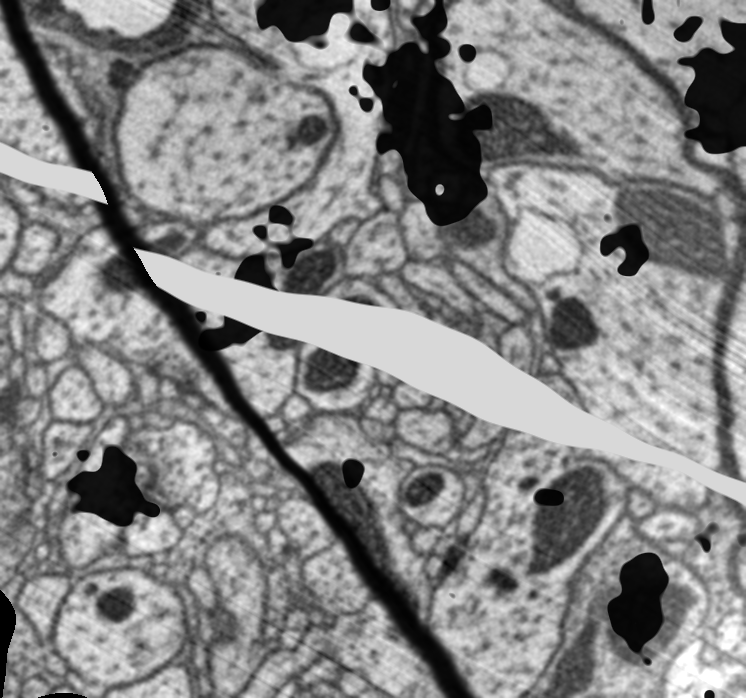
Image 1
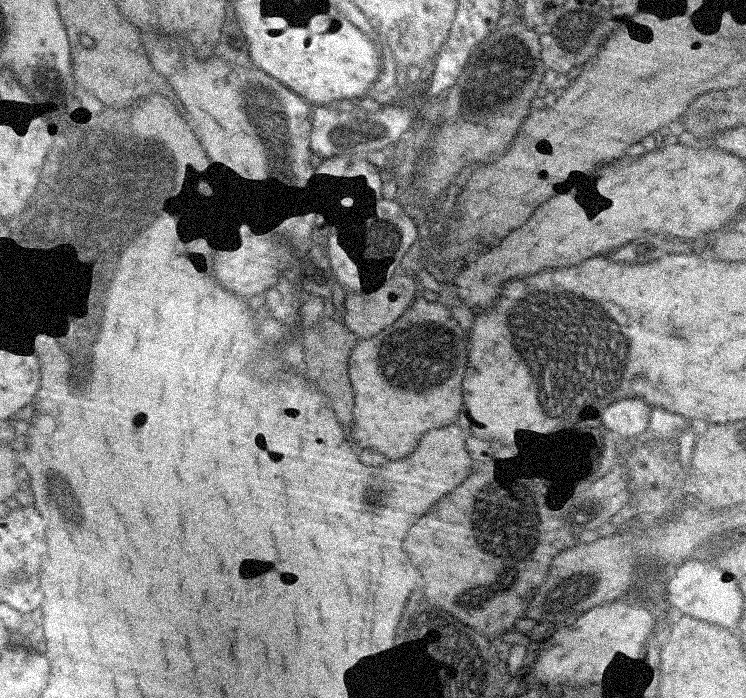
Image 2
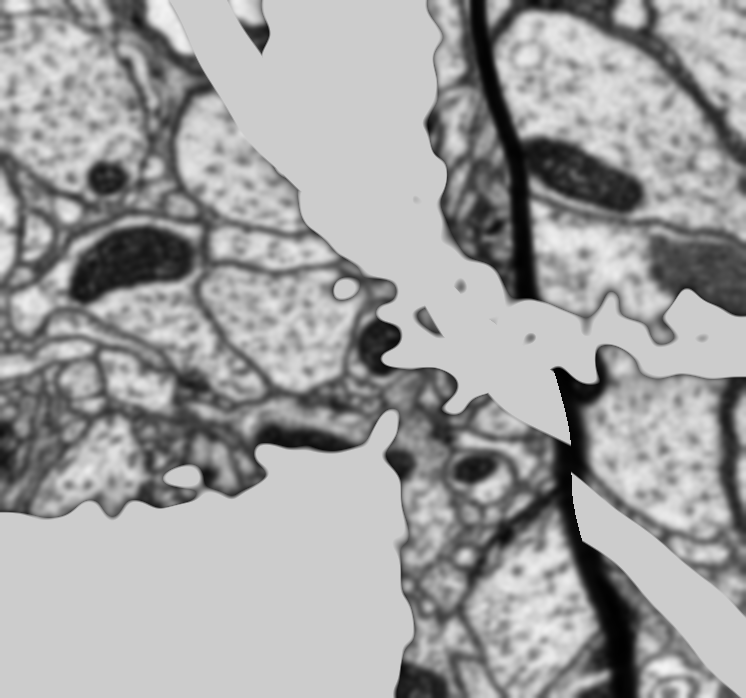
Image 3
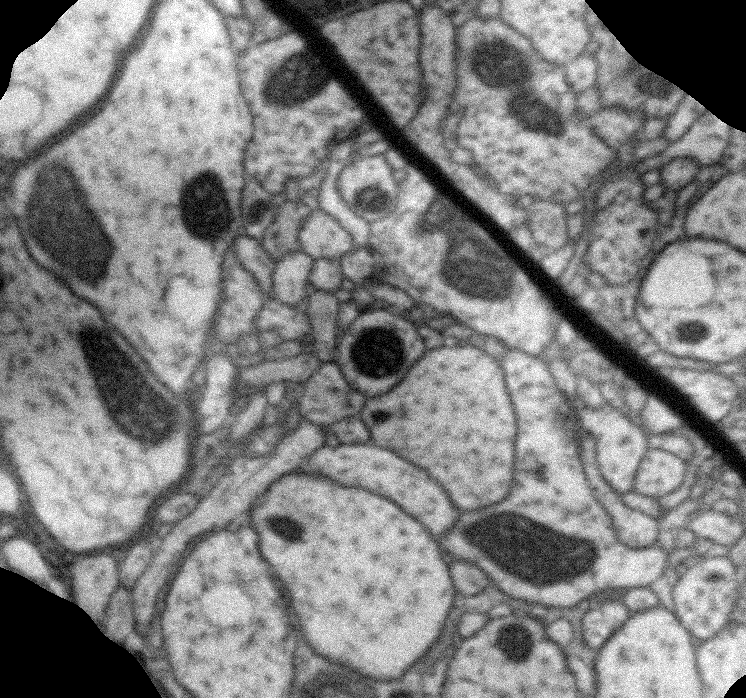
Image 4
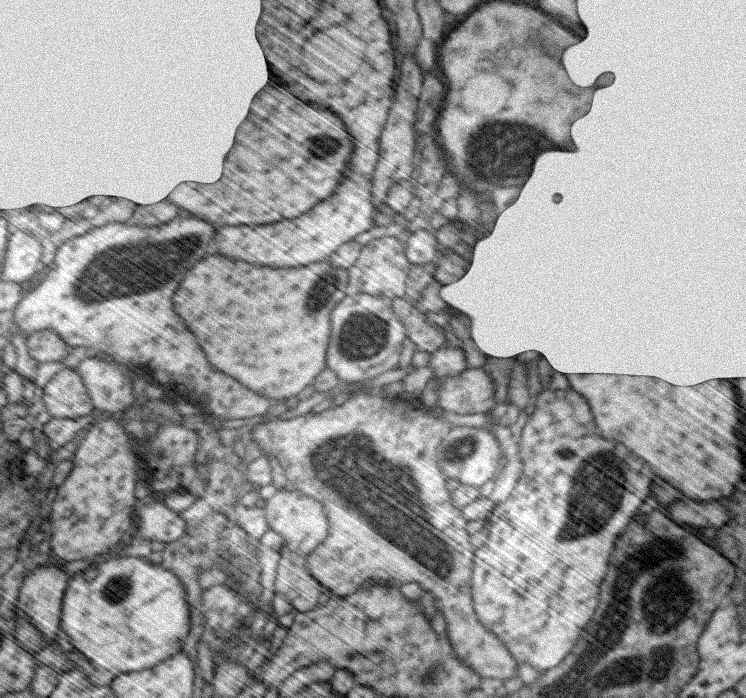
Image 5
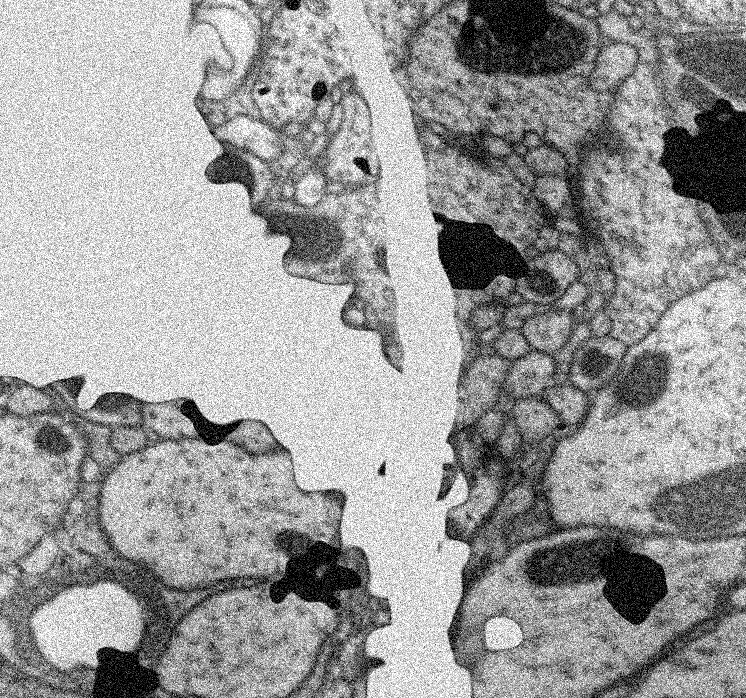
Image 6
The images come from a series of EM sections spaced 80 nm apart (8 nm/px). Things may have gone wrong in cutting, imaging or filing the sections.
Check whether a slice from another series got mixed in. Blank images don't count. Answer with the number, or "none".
2

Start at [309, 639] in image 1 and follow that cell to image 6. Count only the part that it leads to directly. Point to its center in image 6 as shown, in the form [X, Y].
[495, 67]

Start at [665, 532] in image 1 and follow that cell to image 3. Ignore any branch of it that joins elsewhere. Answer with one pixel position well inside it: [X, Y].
[703, 554]

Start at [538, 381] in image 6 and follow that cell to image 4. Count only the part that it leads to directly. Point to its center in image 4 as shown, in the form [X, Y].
[291, 273]

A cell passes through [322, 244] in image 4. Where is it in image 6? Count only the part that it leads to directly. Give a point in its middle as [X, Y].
[549, 331]

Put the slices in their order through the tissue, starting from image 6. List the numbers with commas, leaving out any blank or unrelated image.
6, 3, 4, 5, 1

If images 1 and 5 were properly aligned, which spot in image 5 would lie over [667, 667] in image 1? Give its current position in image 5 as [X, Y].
[689, 638]

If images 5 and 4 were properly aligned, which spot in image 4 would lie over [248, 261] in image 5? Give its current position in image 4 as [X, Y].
[429, 486]

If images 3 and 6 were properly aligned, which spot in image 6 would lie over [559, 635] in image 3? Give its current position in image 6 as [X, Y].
[654, 144]

